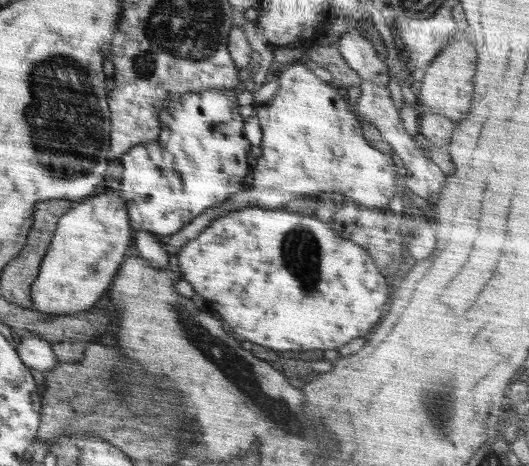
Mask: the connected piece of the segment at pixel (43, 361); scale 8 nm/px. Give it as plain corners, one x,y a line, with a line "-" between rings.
31,333
18,339
16,350
23,364
44,374
50,371
51,367
60,363
55,356
55,352
53,352
52,345
47,340
43,340
39,336
33,336

